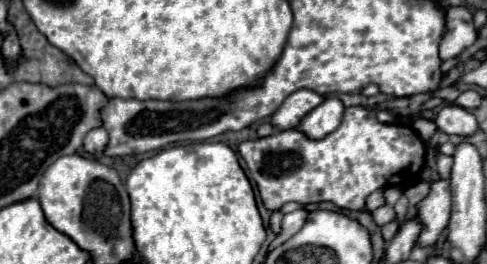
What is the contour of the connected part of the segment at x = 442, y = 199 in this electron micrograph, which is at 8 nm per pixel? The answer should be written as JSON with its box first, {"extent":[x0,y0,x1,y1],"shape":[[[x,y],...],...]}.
{"extent":[418,180,452,246],"shape":[[[450,180],[430,182],[430,194],[418,206],[418,218],[424,224],[424,230],[418,238],[418,246],[436,244],[440,232],[446,228],[450,220],[450,208],[452,208]]]}

